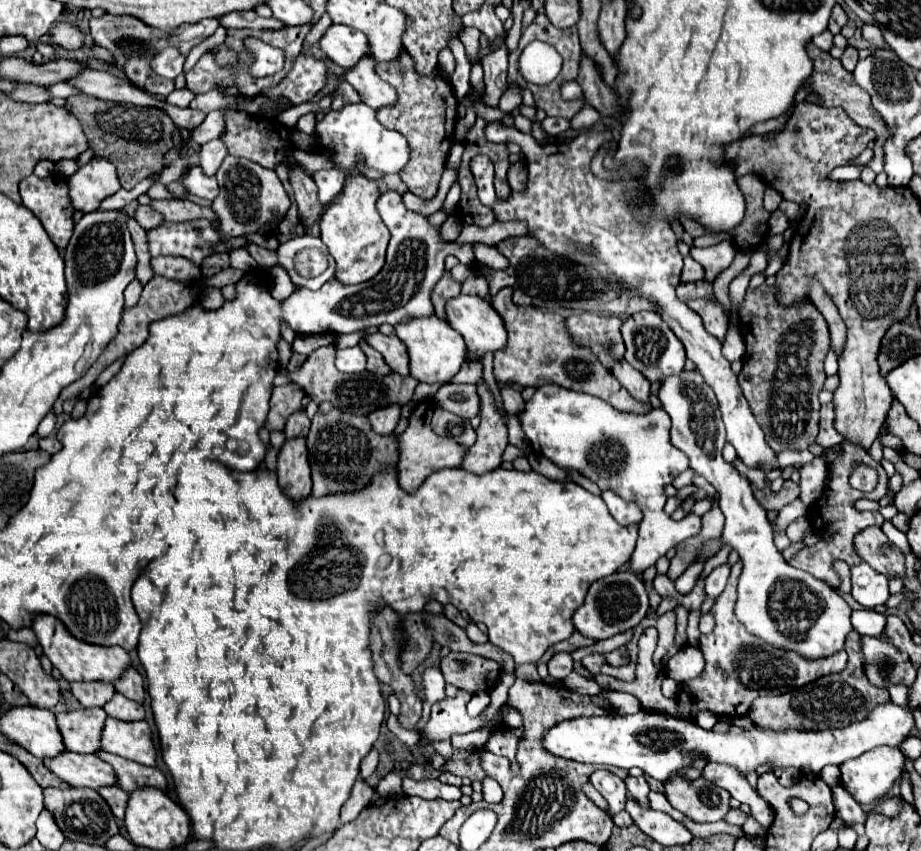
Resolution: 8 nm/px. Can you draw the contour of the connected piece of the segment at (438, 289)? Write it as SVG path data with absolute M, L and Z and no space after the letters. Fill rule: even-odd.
M446 270L446 272L444 272L444 278L438 280L438 284L434 286L432 296L430 296L432 306L434 306L434 312L436 312L438 318L446 320L444 302L446 302L446 298L454 298L454 296L458 296L458 294L460 294L460 284L458 284L458 282L452 278L452 274Z

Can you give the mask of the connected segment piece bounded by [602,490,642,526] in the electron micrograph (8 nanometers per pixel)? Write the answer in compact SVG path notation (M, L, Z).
M604 490L602 498L610 510L610 514L614 516L614 520L622 526L632 526L632 524L640 524L642 520L642 512L636 504L632 502L624 502L620 496L616 496L612 490Z

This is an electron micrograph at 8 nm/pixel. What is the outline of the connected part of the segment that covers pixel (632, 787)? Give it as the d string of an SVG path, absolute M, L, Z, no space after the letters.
M638 776L638 778L626 778L626 788L630 794L634 794L640 802L642 808L648 808L648 792L650 792L650 786L646 782L644 776Z

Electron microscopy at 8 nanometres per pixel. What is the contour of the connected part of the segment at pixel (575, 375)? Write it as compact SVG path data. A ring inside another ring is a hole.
M502 288L490 298L490 302L502 317L508 333L508 344L494 354L494 376L500 384L520 384L534 388L540 384L558 384L568 390L602 398L620 412L648 414L652 410L648 402L638 402L632 398L630 392L612 376L612 372L606 370L598 358L594 358L594 354L590 354L590 350L578 346L570 338L562 316L546 314L530 306L516 306L512 302L510 288Z

